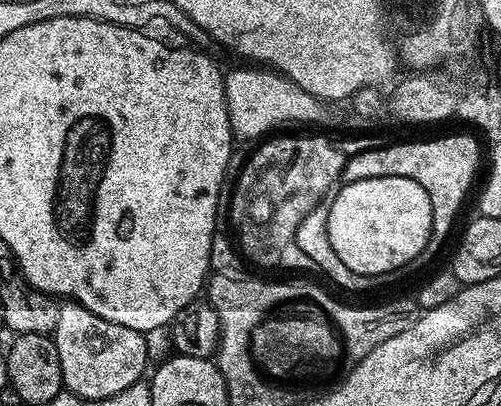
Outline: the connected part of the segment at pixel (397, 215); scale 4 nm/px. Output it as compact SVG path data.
M388 176L345 183L343 187L333 193L334 201L332 196L328 204L328 242L332 242L332 250L336 250L340 262L348 270L356 270L356 274L375 278L410 266L413 256L426 247L433 230L432 202L420 183L404 176Z

